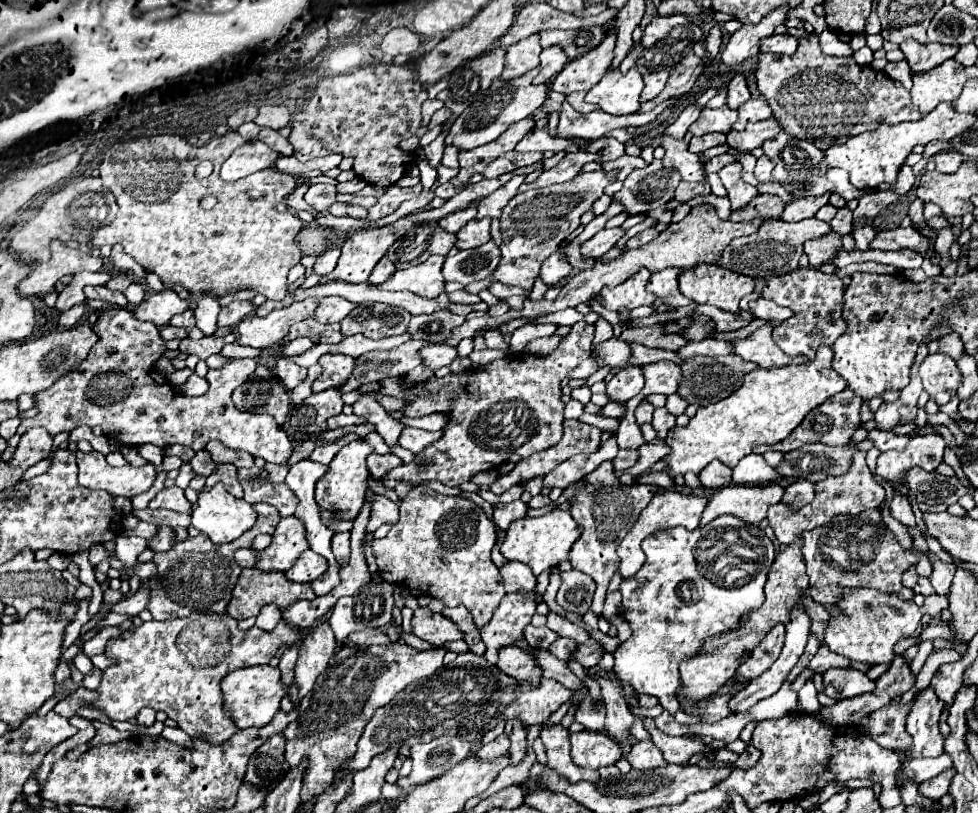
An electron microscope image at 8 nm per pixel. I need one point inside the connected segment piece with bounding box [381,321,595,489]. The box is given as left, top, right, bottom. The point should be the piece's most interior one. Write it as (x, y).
(514, 405)

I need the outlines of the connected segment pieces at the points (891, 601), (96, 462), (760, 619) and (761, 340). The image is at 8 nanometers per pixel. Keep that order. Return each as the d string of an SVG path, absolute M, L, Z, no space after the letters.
M861 587L853 591L843 589L843 597L835 603L835 607L841 613L831 615L829 629L825 631L825 645L829 645L833 653L869 665L877 665L877 663L889 665L895 657L893 647L899 641L913 637L923 617L913 601L905 601L897 593L881 593L869 587Z
M77 451L75 455L79 465L79 483L89 489L105 489L111 495L135 497L145 493L155 481L155 467L151 463L145 467L111 467L99 451Z
M795 541L775 557L767 575L765 603L761 605L761 609L747 613L745 621L741 621L737 629L729 629L729 633L719 633L717 637L709 637L709 641L701 645L701 653L697 653L697 657L689 657L689 661L681 663L679 669L681 687L677 691L677 697L689 697L691 701L699 701L713 695L729 677L735 675L735 669L739 667L737 659L741 657L741 653L753 651L773 625L789 621L789 609L801 601L801 589L807 585L809 585L809 577L805 573L805 563L801 557L801 541Z
M763 325L759 327L753 335L741 341L733 341L733 353L741 355L745 361L753 361L763 369L769 369L771 365L781 367L781 365L791 365L791 363L807 363L807 357L791 357L783 353L775 341L771 339L771 327Z

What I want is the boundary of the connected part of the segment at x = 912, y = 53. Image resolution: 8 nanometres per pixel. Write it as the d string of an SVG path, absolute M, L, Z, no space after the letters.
M905 41L901 43L901 51L905 53L905 59L911 67L911 73L925 73L937 65L941 65L945 59L951 59L957 53L959 47L953 45L941 45L941 43L927 43L921 45L917 41Z

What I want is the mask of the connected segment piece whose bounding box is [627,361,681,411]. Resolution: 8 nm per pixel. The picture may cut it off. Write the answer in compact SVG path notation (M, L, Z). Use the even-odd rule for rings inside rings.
M673 361L649 363L643 367L643 375L645 375L643 391L637 397L627 401L627 409L631 409L631 411L635 411L635 407L641 403L641 399L645 395L651 395L651 393L671 395L671 393L677 393L679 385L681 385L681 367L675 365Z

